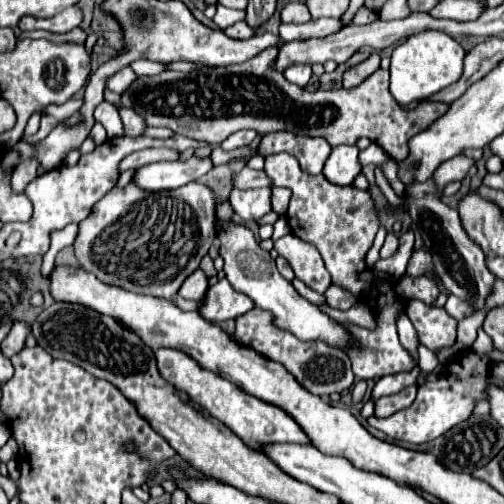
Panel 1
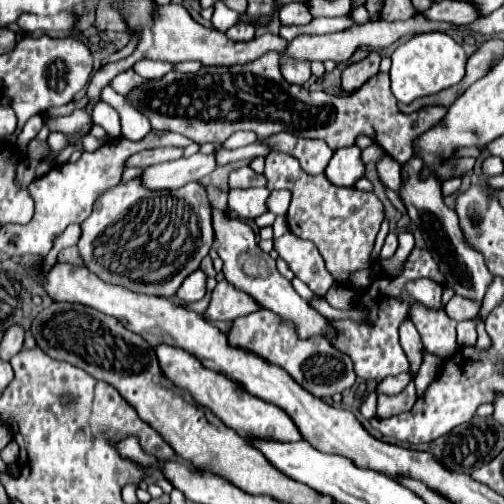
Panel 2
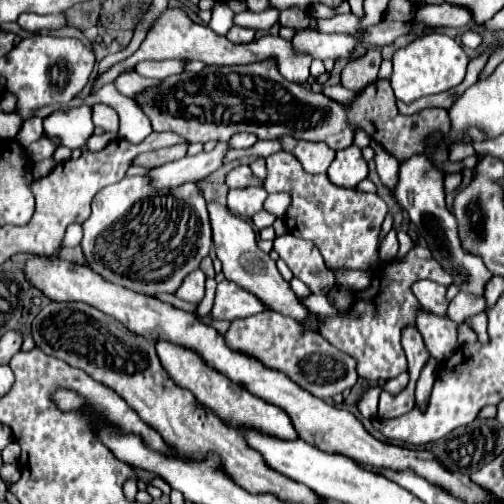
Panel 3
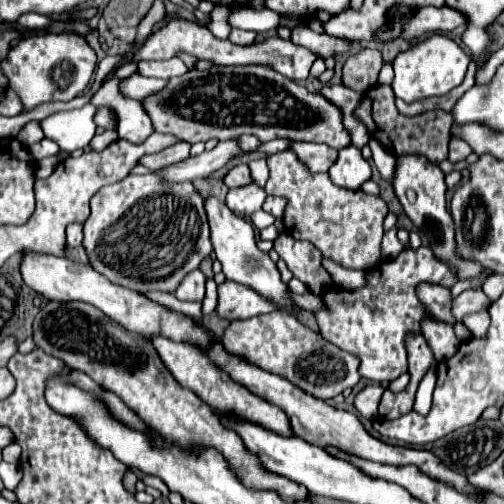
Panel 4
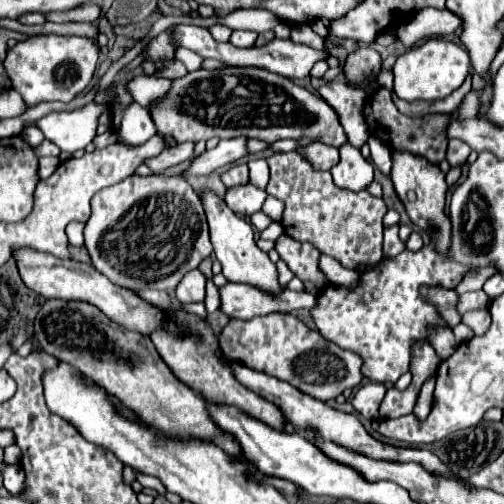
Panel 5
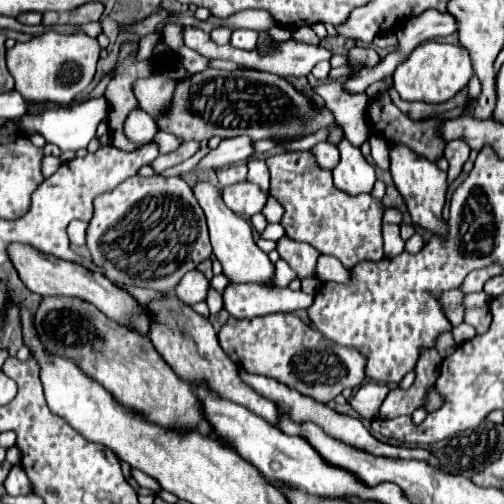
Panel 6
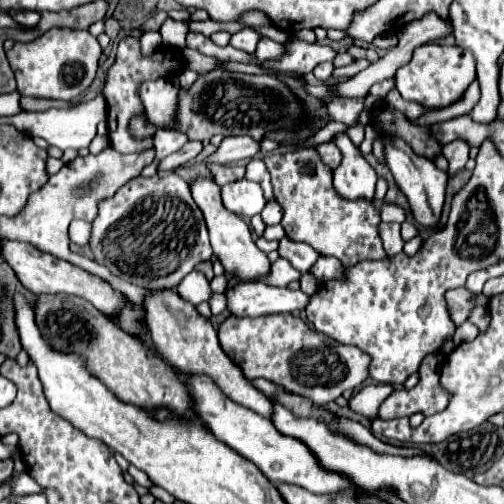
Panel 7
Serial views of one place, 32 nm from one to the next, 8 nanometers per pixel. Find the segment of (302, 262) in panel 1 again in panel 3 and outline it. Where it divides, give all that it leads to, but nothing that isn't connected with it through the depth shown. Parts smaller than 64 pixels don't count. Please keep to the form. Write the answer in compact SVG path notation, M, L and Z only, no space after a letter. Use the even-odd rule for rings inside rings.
M284 234L274 240L274 250L288 264L294 276L312 290L312 294L327 297L328 292L334 288L334 274L327 269L322 254L308 240Z

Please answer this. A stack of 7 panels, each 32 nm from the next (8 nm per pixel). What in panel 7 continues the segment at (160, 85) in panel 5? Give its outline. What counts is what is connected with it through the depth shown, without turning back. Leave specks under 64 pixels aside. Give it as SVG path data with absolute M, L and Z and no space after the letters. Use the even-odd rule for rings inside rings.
M146 80L140 84L144 112L156 128L172 128L176 112L178 84L172 80Z

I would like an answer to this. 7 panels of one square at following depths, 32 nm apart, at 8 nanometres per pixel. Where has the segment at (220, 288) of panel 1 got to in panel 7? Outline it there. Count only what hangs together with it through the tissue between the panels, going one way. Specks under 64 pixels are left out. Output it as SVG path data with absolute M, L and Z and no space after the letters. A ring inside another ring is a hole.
M244 282L236 284L226 290L228 310L230 314L244 318L256 318L266 314L278 314L278 312L296 312L304 310L308 306L310 296L302 290L290 290L290 288L274 288L268 284L256 284L256 282Z

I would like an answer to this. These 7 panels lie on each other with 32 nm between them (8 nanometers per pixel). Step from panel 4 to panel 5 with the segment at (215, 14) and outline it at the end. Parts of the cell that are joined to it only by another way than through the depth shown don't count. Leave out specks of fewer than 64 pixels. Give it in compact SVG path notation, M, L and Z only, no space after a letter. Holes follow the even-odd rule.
M212 24L208 30L214 36L214 40L220 40L220 42L226 42L230 38L230 34L232 34L232 30L228 26L224 26L224 24Z

